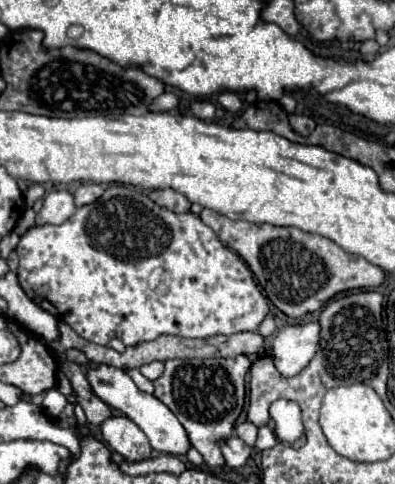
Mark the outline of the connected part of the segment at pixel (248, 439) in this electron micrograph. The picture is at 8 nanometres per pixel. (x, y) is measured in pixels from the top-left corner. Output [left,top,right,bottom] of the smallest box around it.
[236,423,258,447]

